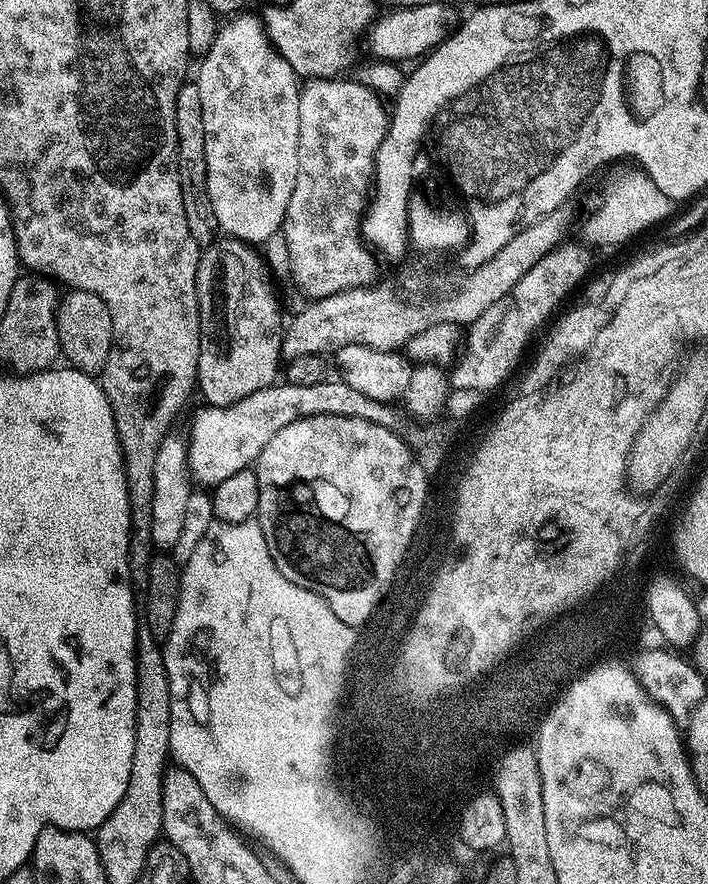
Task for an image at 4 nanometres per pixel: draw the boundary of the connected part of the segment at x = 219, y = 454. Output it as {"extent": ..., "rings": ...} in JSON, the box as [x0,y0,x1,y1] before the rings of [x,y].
{"extent":[187,378,393,486],"rings":[[[329,378],[318,386],[274,382],[269,388],[258,390],[233,404],[203,406],[204,408],[198,409],[192,416],[192,425],[188,428],[187,475],[195,483],[196,480],[200,483],[197,485],[215,486],[218,482],[230,478],[230,474],[255,465],[266,442],[270,442],[270,438],[274,438],[274,434],[282,430],[282,426],[288,426],[290,422],[300,420],[303,416],[346,416],[385,426],[393,423],[391,407],[372,400],[363,387],[337,379]]]}

